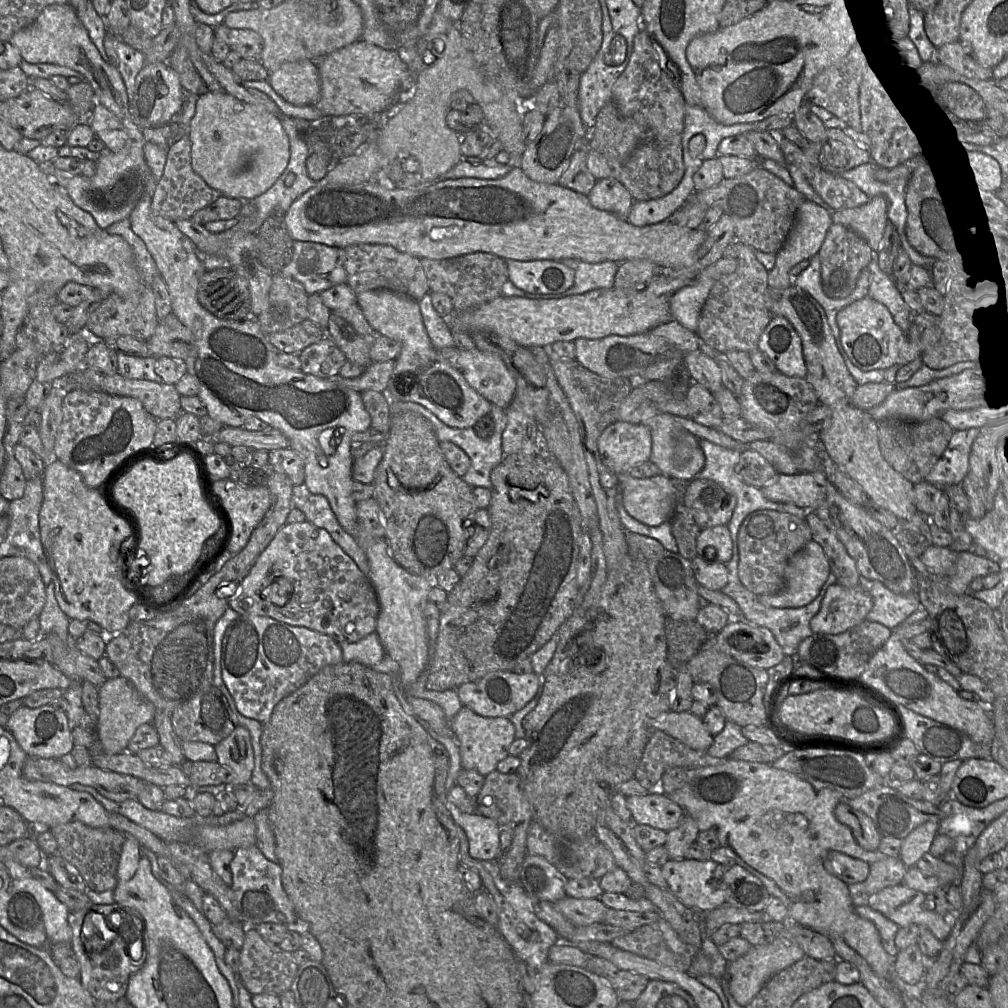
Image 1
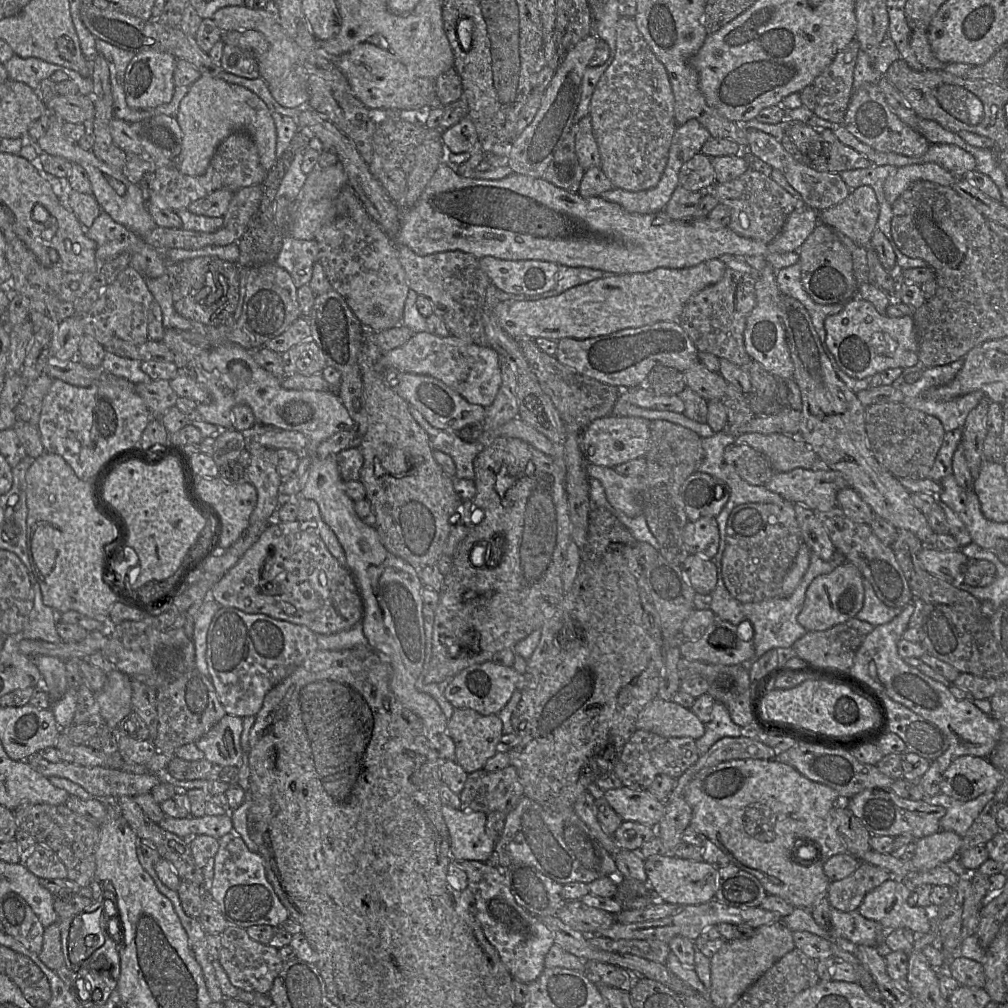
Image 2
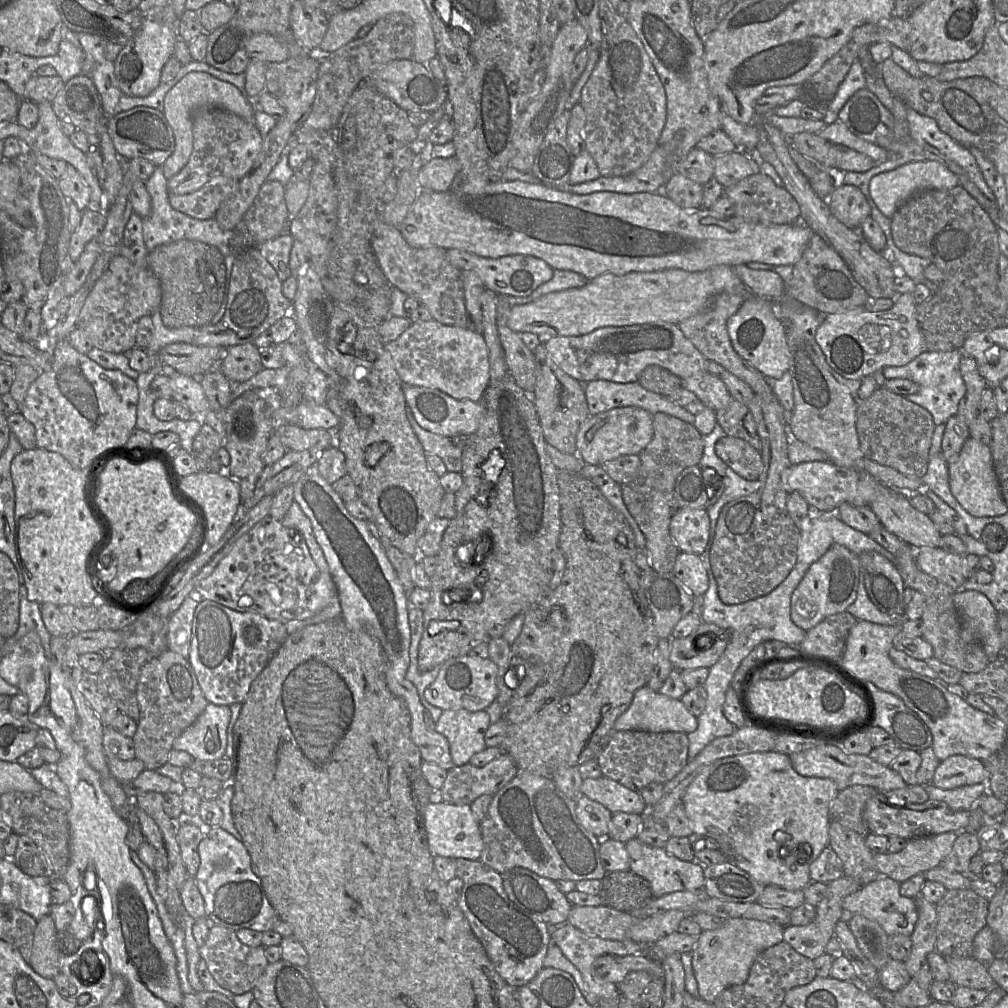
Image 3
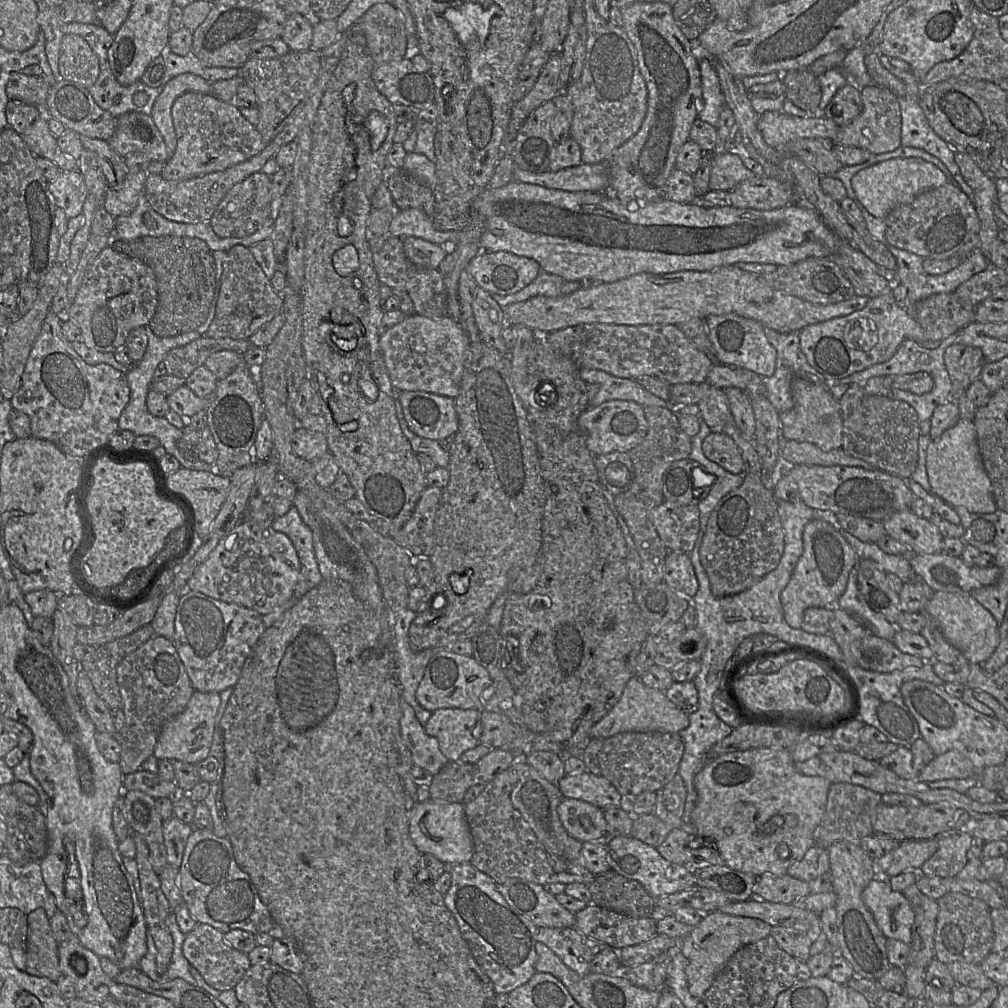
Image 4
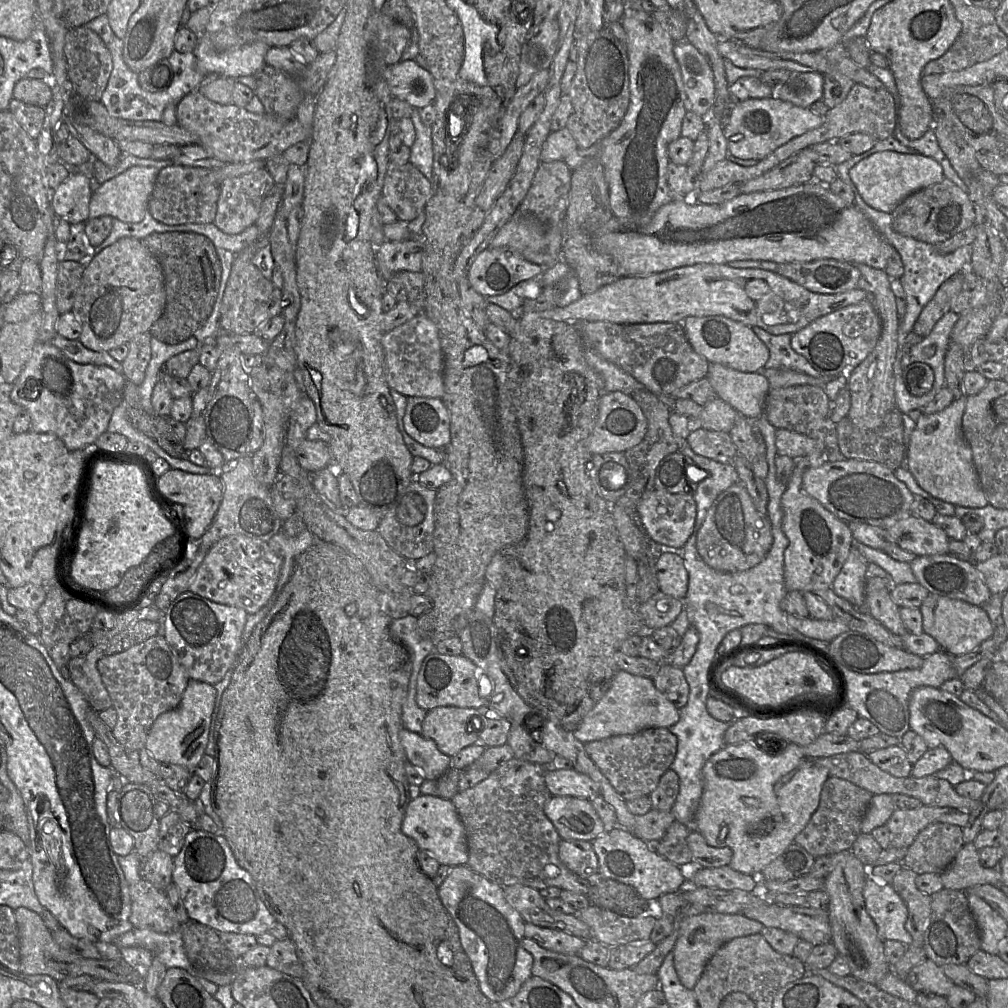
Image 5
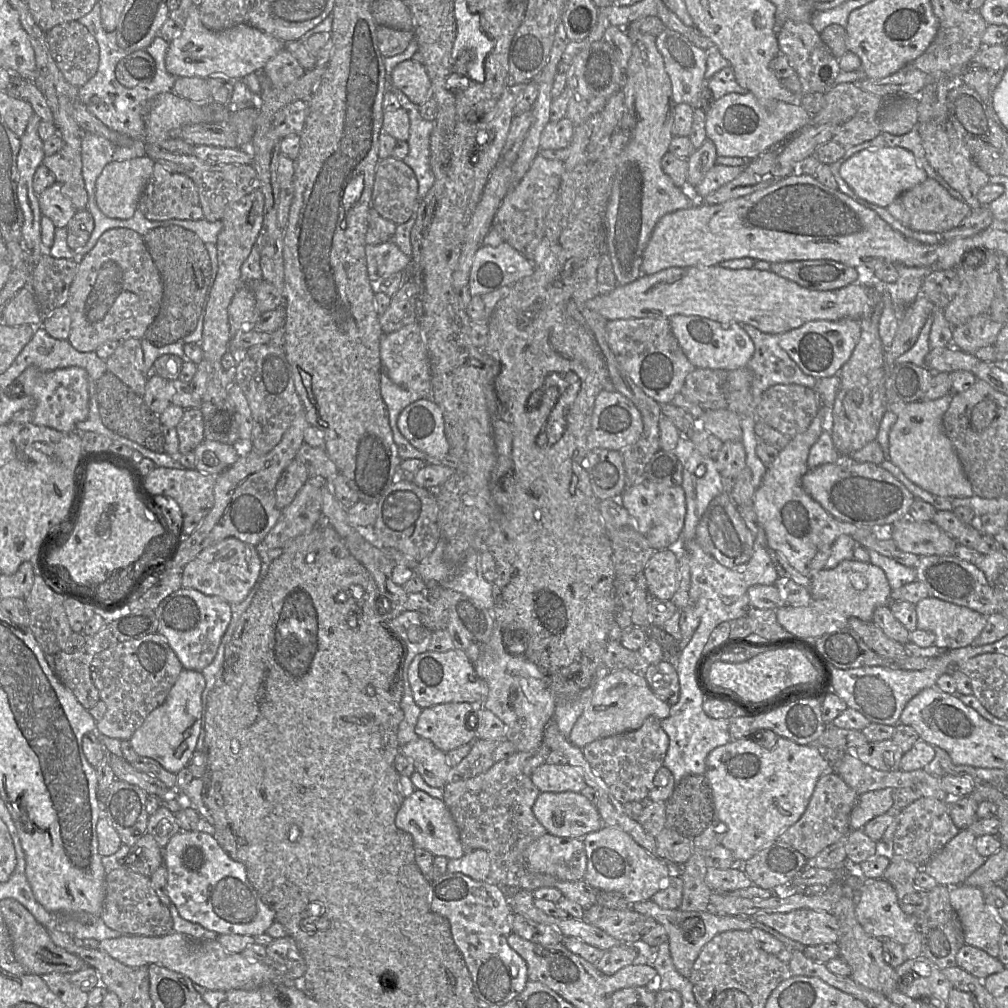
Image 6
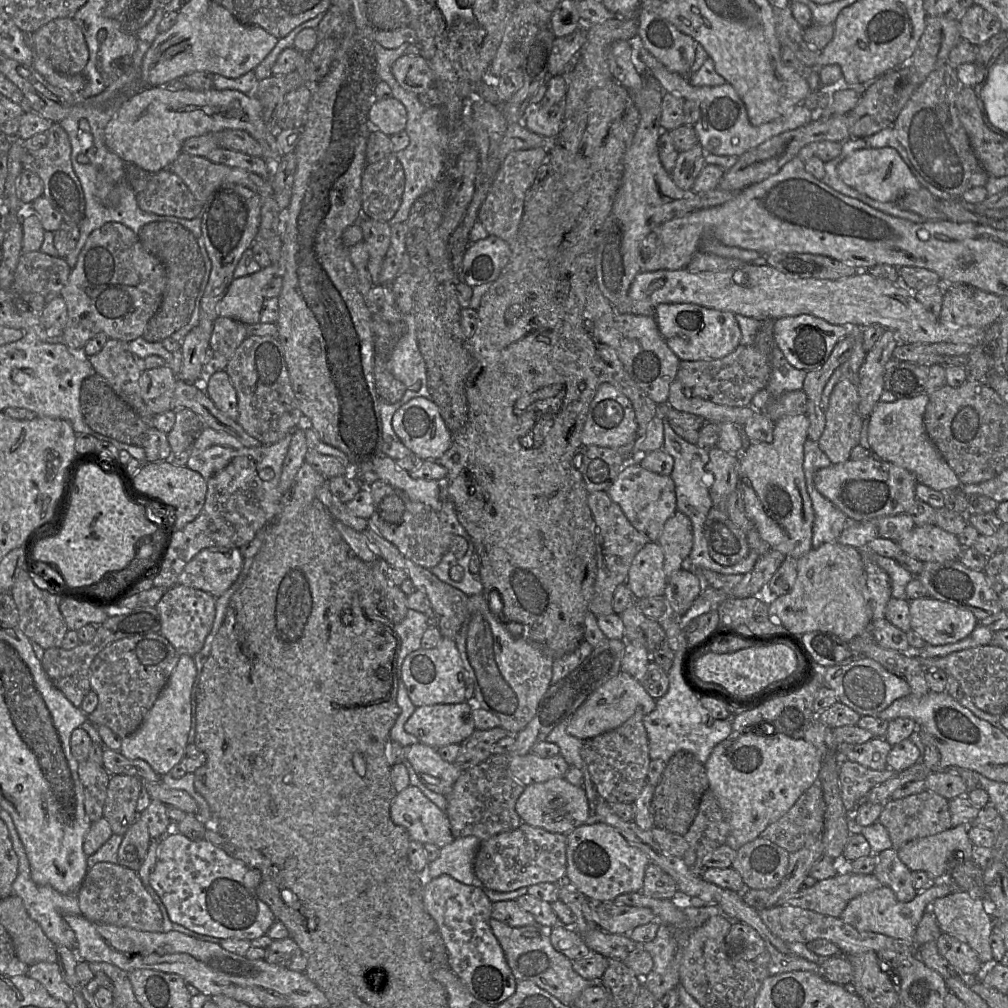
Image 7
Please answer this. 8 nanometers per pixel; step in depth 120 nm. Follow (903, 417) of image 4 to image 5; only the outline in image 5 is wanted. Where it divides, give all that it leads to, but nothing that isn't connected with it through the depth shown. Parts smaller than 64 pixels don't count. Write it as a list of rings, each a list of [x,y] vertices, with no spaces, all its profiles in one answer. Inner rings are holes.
[[[847,387],[843,388],[837,395],[836,399],[831,403],[829,419],[835,424],[835,434],[837,438],[838,450],[844,459],[858,459],[871,461],[882,464],[894,471],[897,468],[906,468],[906,441],[904,436],[903,413],[897,408],[890,411],[884,418],[883,423],[873,430],[862,430],[853,425],[850,419],[847,418],[851,407],[851,395]]]

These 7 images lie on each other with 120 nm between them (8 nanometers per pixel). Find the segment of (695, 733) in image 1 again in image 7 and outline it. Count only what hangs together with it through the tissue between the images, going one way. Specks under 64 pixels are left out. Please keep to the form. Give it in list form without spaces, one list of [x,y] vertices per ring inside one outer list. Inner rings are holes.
[[[621,670],[598,687],[572,714],[566,731],[577,738],[590,739],[619,727],[637,710],[647,715],[655,709],[655,706],[656,700],[647,693],[639,680]]]

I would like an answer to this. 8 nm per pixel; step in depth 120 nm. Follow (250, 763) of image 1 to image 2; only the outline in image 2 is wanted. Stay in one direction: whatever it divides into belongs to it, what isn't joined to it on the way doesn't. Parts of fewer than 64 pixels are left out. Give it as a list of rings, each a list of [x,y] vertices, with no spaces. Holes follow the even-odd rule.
[[[226,714],[202,738],[196,741],[195,744],[204,753],[205,760],[221,766],[239,767],[243,756],[243,748],[241,745],[242,732],[242,717]]]

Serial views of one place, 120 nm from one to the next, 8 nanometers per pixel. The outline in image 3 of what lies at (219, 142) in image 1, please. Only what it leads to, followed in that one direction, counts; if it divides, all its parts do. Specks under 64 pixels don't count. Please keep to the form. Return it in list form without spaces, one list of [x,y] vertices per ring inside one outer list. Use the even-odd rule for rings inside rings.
[[[205,72],[188,73],[170,89],[164,98],[164,110],[162,114],[172,128],[175,138],[175,149],[161,166],[167,179],[179,173],[189,161],[193,151],[191,114],[198,108],[221,108],[255,123],[256,107],[237,87]]]

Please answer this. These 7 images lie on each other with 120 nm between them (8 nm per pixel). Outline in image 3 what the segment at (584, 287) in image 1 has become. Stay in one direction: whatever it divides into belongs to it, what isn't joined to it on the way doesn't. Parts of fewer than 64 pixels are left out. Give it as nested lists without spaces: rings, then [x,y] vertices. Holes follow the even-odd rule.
[[[554,270],[553,277],[548,282],[542,284],[526,297],[511,297],[509,295],[498,295],[499,299],[509,305],[523,305],[533,302],[549,293],[566,289],[579,288],[584,286],[589,280],[584,276],[565,270]]]

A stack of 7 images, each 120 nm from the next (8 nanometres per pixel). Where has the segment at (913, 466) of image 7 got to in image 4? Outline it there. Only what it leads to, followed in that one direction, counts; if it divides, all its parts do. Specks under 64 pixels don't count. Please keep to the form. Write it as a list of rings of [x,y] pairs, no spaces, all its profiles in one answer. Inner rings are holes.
[[[960,418],[938,439],[931,441],[926,451],[926,470],[931,492],[952,507],[963,506],[969,512],[987,514],[998,509],[983,466],[973,421]]]

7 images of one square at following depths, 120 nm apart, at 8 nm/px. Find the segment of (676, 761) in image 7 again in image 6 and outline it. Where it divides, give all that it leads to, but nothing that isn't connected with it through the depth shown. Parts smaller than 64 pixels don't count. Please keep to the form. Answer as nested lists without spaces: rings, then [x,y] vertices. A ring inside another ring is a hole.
[[[706,773],[686,775],[665,802],[666,828],[693,839],[716,821],[715,806]]]

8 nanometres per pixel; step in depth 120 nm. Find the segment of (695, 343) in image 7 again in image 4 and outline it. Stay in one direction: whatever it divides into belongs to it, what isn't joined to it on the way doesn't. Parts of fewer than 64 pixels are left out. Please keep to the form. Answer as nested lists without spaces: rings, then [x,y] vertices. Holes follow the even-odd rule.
[[[733,313],[709,316],[705,322],[717,363],[744,368],[761,377],[774,374],[778,366],[777,352],[768,341],[761,323]]]

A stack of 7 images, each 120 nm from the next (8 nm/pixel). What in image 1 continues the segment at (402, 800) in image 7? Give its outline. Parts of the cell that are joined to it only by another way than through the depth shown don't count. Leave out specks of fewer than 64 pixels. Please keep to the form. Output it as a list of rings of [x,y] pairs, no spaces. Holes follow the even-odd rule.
[[[449,805],[449,812],[465,832],[472,858],[484,861],[496,861],[499,858],[501,826],[494,819],[479,813],[464,813],[454,805]]]

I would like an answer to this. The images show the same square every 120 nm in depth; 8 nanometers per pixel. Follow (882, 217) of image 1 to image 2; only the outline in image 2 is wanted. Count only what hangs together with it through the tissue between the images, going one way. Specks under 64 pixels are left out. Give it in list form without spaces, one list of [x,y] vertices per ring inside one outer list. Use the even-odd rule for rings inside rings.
[[[861,186],[851,190],[850,194],[840,203],[819,212],[820,223],[828,225],[838,234],[851,238],[863,247],[871,246],[871,238],[878,228],[879,202],[876,193],[870,186]]]

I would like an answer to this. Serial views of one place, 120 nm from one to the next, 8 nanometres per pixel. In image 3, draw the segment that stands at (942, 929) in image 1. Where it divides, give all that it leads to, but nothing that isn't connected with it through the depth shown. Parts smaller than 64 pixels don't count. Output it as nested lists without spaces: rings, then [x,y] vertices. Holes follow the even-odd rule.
[[[879,876],[846,896],[842,902],[843,910],[846,915],[859,914],[877,922],[888,936],[900,934],[910,937],[918,920],[918,909],[915,899],[901,894],[900,884],[889,877]]]

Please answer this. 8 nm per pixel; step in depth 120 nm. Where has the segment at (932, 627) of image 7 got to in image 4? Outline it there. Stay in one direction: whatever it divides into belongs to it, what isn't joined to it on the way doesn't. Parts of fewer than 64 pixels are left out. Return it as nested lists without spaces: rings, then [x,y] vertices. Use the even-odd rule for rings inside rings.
[[[934,592],[925,612],[935,621],[944,637],[973,665],[982,665],[999,644],[999,624],[971,593]]]

